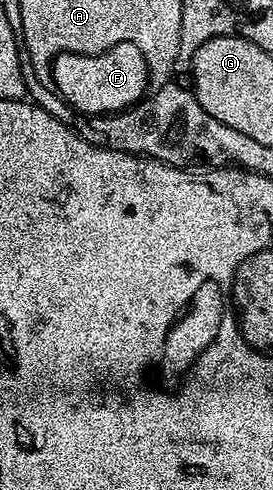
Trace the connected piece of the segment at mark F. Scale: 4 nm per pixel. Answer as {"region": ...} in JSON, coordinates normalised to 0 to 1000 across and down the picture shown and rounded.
{"region":[[[469,82],[414,84],[414,90],[352,104],[282,104],[267,98],[209,100],[168,122],[187,143],[198,182],[253,214],[311,233],[421,233],[429,224],[502,206],[546,167],[546,143],[509,94]]]}

